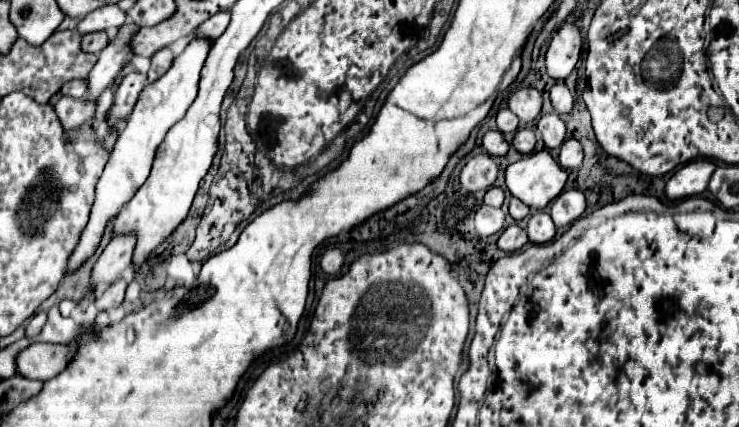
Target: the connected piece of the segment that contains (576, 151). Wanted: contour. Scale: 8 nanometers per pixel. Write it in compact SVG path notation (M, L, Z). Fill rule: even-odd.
M567 138L561 148L559 148L559 166L565 168L565 170L571 170L571 168L579 168L581 162L583 162L583 148L577 140L573 138Z

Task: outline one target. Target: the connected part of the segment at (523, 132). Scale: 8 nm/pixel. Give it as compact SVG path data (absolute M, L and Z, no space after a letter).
M521 128L515 132L515 138L513 138L513 148L521 154L531 154L535 150L535 132L529 130L529 128Z

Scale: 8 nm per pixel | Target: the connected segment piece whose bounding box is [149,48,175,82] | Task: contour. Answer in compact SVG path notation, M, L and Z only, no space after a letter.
M163 48L159 52L155 52L153 60L151 60L151 68L149 68L149 82L157 80L161 74L165 74L173 62L173 52L169 48Z

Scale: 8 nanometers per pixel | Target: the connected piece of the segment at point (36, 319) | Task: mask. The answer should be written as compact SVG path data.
M37 312L37 314L31 318L31 322L27 324L25 336L27 336L27 338L35 338L37 334L41 334L41 330L43 330L43 326L45 326L45 320L47 320L47 314L45 314L45 312Z

